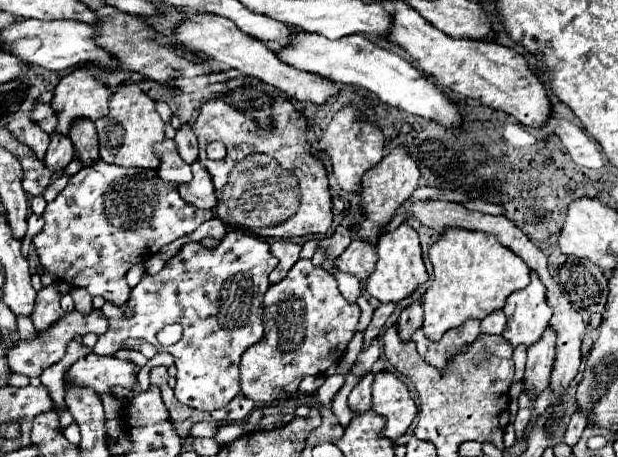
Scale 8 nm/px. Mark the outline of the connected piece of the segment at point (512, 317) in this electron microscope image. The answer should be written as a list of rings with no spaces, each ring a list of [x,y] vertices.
[[[531,272],[531,282],[527,288],[509,296],[503,310],[507,314],[507,328],[503,330],[505,340],[513,346],[531,346],[539,340],[549,324],[551,308],[545,300],[545,286],[541,284],[537,272]]]

